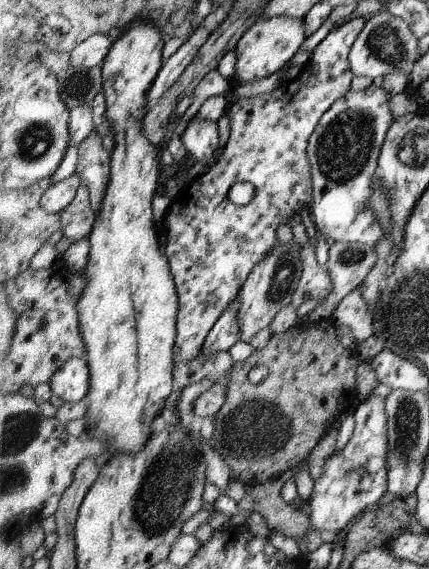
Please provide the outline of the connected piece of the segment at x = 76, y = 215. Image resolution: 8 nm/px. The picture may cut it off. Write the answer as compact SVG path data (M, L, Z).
M83 184L77 198L60 214L64 236L71 238L72 243L90 238L94 232L98 213L91 195L89 186Z

